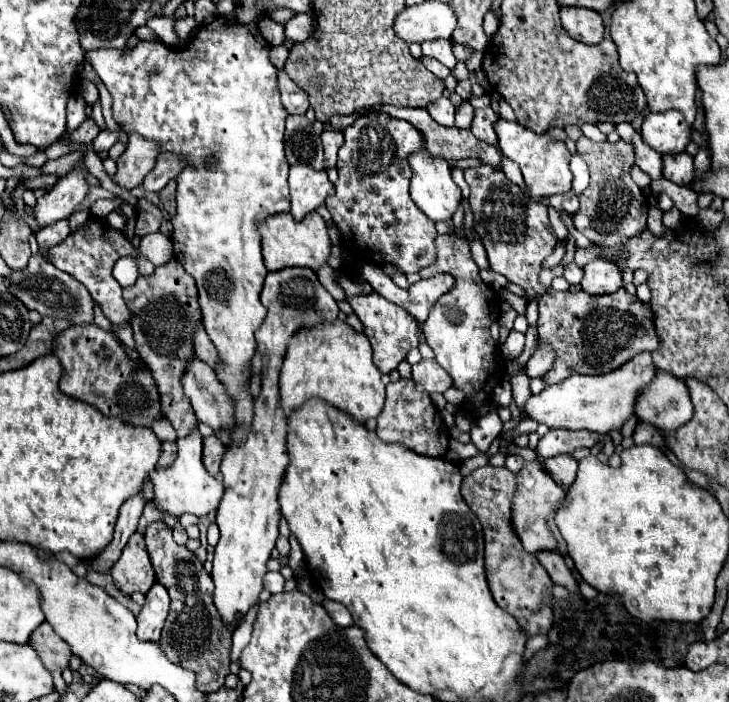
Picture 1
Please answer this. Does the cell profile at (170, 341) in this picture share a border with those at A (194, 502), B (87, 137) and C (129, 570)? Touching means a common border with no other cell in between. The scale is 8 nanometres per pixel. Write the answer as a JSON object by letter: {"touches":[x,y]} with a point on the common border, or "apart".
{"A":{"touches":[189,433]},"B":"apart","C":"apart"}

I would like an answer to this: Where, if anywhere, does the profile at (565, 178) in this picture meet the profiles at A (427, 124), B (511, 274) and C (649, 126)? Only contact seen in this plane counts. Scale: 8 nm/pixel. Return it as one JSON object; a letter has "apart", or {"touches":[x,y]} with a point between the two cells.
{"A":{"touches":[499,150]},"B":{"touches":[533,198]},"C":"apart"}

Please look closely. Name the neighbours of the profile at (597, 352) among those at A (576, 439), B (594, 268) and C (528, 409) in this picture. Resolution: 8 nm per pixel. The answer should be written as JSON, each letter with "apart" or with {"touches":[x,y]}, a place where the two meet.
{"A":"apart","B":{"touches":[601,294]},"C":{"touches":[600,374]}}

